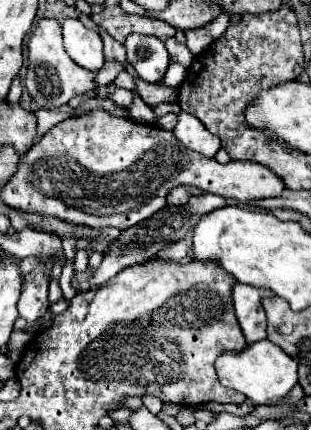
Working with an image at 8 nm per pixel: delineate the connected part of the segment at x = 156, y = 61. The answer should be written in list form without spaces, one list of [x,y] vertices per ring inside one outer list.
[[[131,34],[125,40],[127,62],[137,70],[145,82],[161,82],[169,66],[169,52],[155,36]]]

